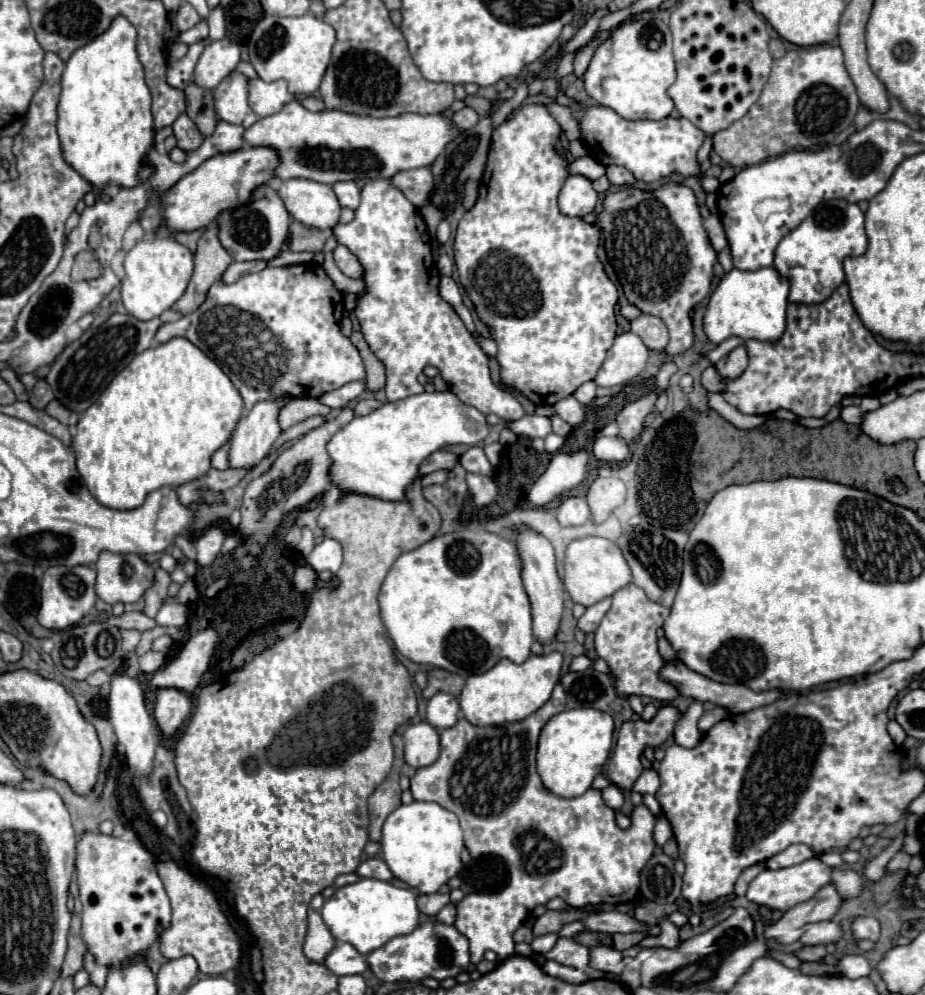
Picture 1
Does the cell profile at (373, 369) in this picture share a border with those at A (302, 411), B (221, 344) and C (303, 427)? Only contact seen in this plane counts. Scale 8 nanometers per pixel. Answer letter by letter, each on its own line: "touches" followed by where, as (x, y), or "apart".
A: apart
B: touches (360, 357)
C: apart

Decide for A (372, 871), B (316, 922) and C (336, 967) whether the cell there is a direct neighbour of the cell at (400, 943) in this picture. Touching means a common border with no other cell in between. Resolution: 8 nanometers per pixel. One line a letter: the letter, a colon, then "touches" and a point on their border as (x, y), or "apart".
A: apart
B: apart
C: touches (365, 961)

